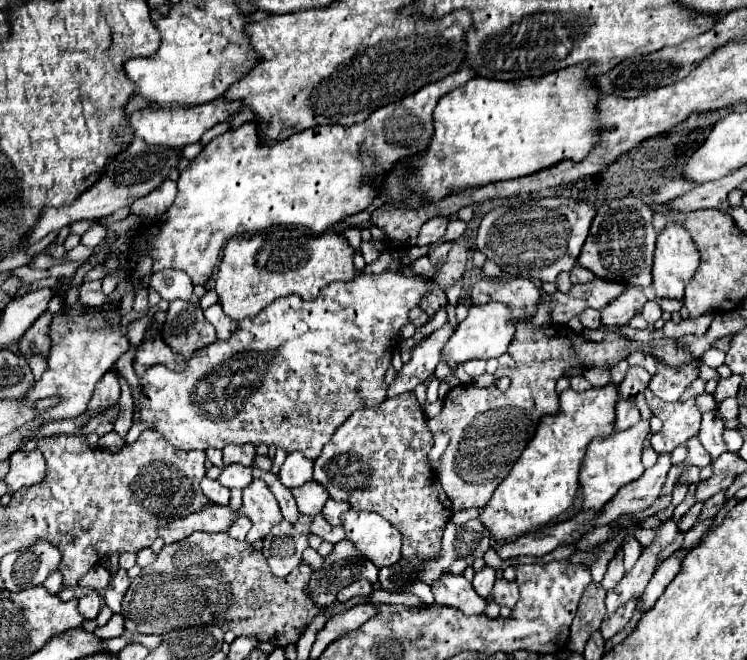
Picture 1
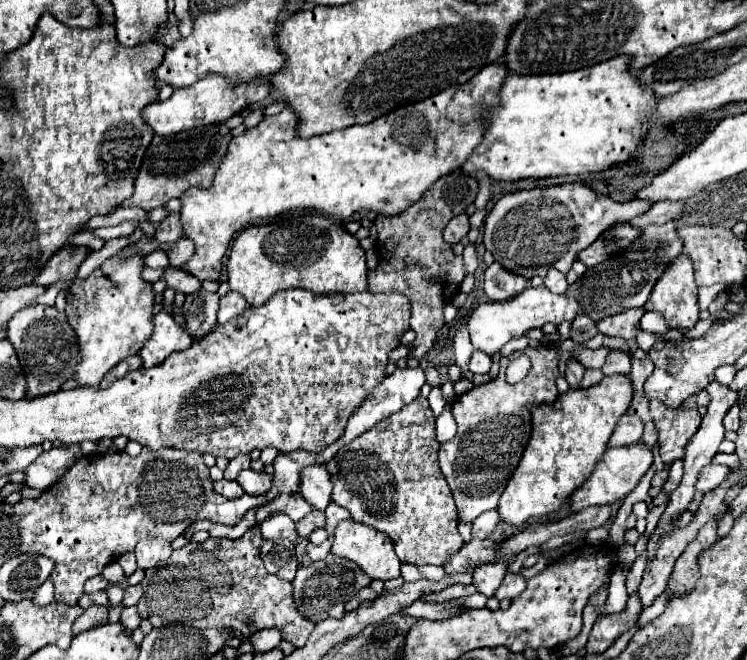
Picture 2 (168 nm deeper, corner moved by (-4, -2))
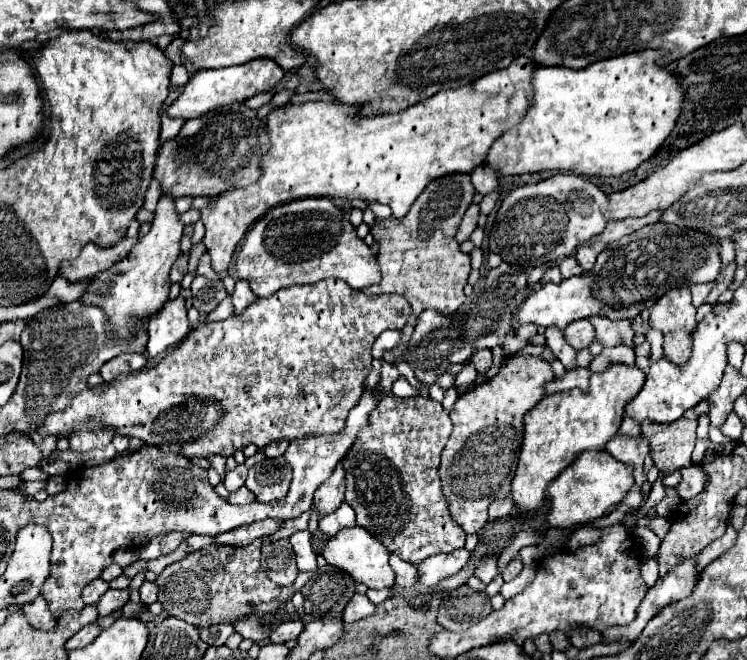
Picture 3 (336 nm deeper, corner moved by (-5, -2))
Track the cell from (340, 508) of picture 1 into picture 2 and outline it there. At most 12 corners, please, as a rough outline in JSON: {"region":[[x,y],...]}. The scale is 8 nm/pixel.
{"region":[[335,502],[327,506],[325,530],[333,536],[341,520],[351,518],[349,512]]}

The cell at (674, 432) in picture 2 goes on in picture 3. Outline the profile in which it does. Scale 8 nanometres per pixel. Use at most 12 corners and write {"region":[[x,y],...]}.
{"region":[[696,420],[642,422],[654,464],[690,466]]}

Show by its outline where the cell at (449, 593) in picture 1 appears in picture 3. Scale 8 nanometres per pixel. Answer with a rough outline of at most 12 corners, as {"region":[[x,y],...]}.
{"region":[[390,556],[396,572],[396,586],[412,588],[418,584],[416,566]]}

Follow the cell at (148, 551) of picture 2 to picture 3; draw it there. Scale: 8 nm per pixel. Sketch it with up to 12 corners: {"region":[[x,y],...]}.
{"region":[[172,532],[160,542],[162,554],[174,552],[182,540],[180,532]]}

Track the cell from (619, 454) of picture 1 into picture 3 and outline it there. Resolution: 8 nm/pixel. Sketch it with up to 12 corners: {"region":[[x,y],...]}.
{"region":[[582,452],[546,490],[548,524],[600,518],[634,486],[634,466]]}

